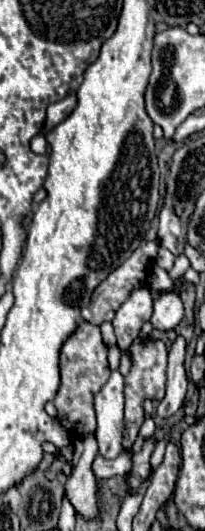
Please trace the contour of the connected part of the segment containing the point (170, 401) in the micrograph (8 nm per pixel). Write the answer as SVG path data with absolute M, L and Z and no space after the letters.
M177 336L169 348L169 368L167 368L167 394L157 406L159 418L171 418L185 400L187 392L187 372L185 372L185 346L187 340Z

